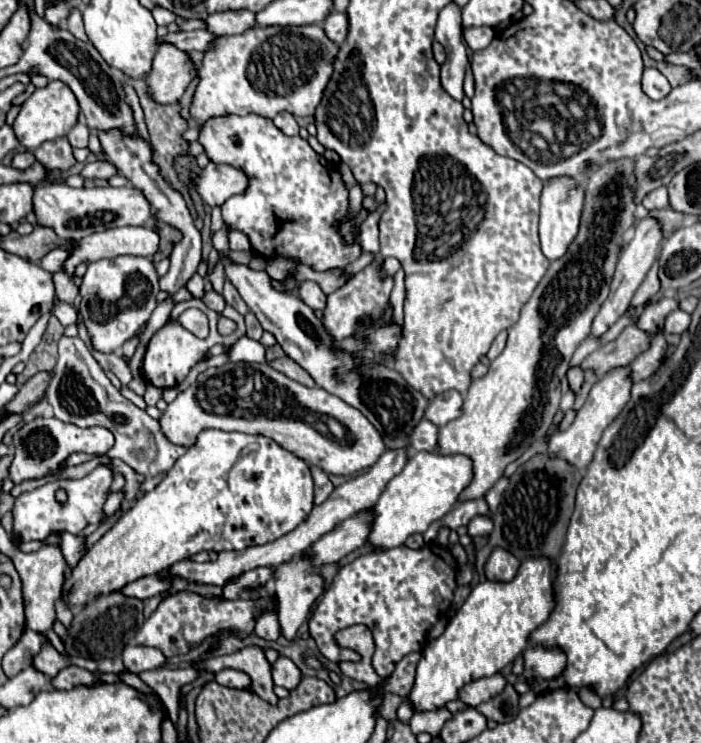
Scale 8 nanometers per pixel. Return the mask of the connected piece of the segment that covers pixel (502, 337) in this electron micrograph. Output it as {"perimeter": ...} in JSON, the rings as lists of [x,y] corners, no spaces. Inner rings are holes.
{"perimeter":[[[501,331],[501,333],[495,337],[495,341],[493,341],[493,345],[491,345],[489,353],[487,353],[489,361],[493,361],[495,357],[499,357],[499,353],[505,349],[505,343],[507,343],[507,331]]]}

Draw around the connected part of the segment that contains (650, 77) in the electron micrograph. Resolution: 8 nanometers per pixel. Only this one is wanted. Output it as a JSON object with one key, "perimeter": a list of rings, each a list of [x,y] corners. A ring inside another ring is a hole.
{"perimeter":[[[645,67],[643,69],[643,79],[641,79],[641,87],[645,91],[645,95],[649,95],[651,99],[663,99],[669,91],[671,85],[665,79],[665,75],[661,75],[657,69],[653,67]]]}

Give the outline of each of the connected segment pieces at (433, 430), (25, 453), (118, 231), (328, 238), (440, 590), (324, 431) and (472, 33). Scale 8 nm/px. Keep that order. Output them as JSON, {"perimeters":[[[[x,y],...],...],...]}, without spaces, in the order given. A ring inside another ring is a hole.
{"perimeters":[[[[421,419],[417,427],[409,433],[409,443],[415,451],[435,451],[437,449],[437,427],[427,419]]],[[[35,417],[29,423],[19,425],[13,433],[13,461],[9,465],[9,479],[19,485],[27,479],[41,479],[47,475],[57,475],[63,471],[63,463],[73,453],[101,455],[113,447],[113,433],[105,427],[87,427],[81,429],[73,423],[63,423],[57,417]]],[[[113,227],[109,231],[101,231],[97,235],[89,235],[85,239],[75,241],[75,247],[67,251],[67,259],[63,263],[63,271],[73,275],[77,265],[93,263],[105,257],[119,255],[139,255],[151,259],[159,247],[159,235],[155,229],[145,227]]],[[[227,115],[221,119],[209,119],[209,123],[205,123],[205,127],[201,129],[199,143],[203,145],[205,155],[213,163],[231,165],[247,175],[249,185],[245,193],[229,197],[221,205],[221,217],[229,229],[237,229],[249,237],[255,255],[263,259],[273,259],[273,257],[295,259],[299,263],[309,265],[315,271],[331,271],[331,269],[345,269],[351,261],[355,261],[363,253],[357,237],[359,237],[359,227],[367,219],[369,211],[361,207],[361,211],[355,217],[349,215],[349,191],[341,179],[339,169],[335,169],[333,163],[329,163],[325,157],[313,151],[305,139],[301,139],[299,135],[287,137],[273,125],[271,119],[261,119],[259,115],[245,115],[245,117]],[[349,219],[355,221],[353,243],[347,243],[339,233],[341,225],[347,223]]],[[[429,543],[417,551],[401,545],[389,551],[361,555],[337,571],[325,597],[315,607],[309,621],[311,637],[329,661],[359,661],[361,657],[351,649],[339,647],[333,635],[339,629],[355,623],[367,625],[377,645],[373,655],[373,669],[381,677],[387,677],[391,675],[395,663],[405,655],[423,651],[429,629],[451,605],[455,591],[455,571],[457,565],[449,549],[443,549],[435,543]]],[[[239,361],[239,363],[225,363],[221,367],[205,369],[203,373],[199,373],[193,385],[181,391],[177,399],[171,401],[165,411],[161,411],[159,427],[161,433],[173,445],[181,447],[191,447],[203,429],[269,435],[271,439],[277,439],[277,443],[281,443],[285,449],[305,459],[309,465],[323,469],[327,475],[343,475],[343,477],[369,469],[385,453],[385,443],[381,433],[369,423],[369,419],[359,409],[347,405],[345,401],[327,393],[321,387],[307,389],[301,383],[289,379],[287,375],[271,369],[267,363]]],[[[469,27],[463,31],[463,37],[473,51],[481,51],[493,41],[495,31],[491,27]]]]}

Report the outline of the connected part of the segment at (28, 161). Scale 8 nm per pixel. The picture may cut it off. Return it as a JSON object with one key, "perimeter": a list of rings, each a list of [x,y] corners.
{"perimeter":[[[17,153],[17,155],[13,155],[13,159],[11,159],[11,167],[15,167],[15,169],[25,169],[25,167],[31,167],[35,163],[35,157],[33,157],[33,153]]]}

